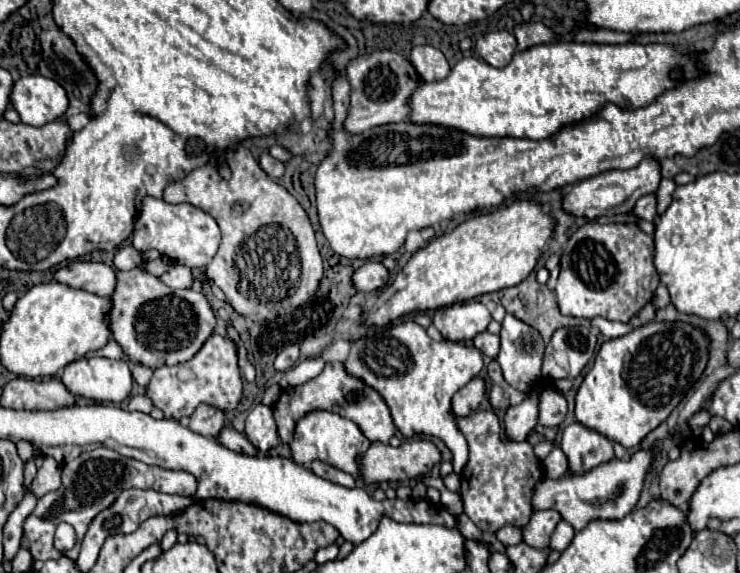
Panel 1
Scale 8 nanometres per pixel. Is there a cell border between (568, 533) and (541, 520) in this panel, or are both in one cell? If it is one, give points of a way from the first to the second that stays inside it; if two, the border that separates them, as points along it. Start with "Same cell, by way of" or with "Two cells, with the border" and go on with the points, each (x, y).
Two cells, with the border (549, 548), (552, 533), (554, 532), (556, 525), (562, 520)

